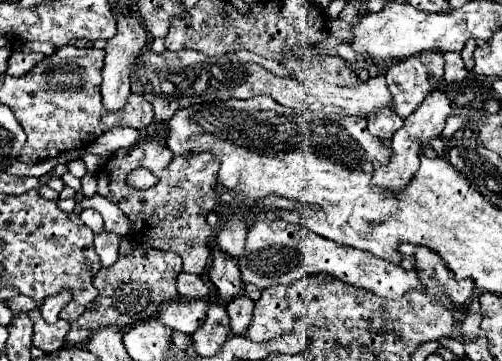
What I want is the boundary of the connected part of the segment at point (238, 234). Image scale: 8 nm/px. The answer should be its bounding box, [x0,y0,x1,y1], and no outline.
[215,220,247,260]

